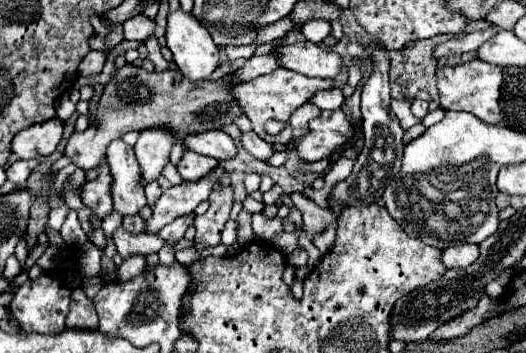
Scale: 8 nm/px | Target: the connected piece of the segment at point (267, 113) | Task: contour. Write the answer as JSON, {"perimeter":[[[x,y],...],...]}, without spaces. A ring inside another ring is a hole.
{"perimeter":[[[276,69],[264,77],[258,77],[254,81],[248,81],[248,83],[240,83],[236,87],[236,99],[240,101],[242,109],[244,109],[244,115],[248,115],[248,119],[252,121],[252,129],[254,133],[266,133],[266,123],[270,119],[274,121],[282,121],[284,123],[284,129],[278,133],[278,135],[262,135],[266,141],[272,141],[272,143],[282,143],[286,145],[290,139],[292,139],[292,125],[290,125],[290,117],[294,113],[294,109],[302,107],[304,103],[308,103],[316,91],[322,91],[322,89],[332,89],[334,87],[334,81],[332,79],[312,79],[312,77],[306,77],[306,75],[300,75],[296,71],[290,71],[290,69]]]}

